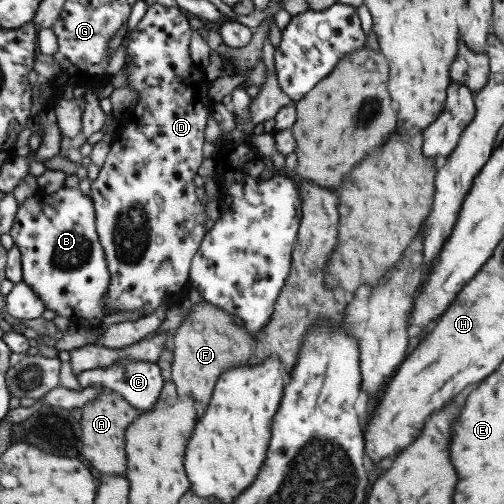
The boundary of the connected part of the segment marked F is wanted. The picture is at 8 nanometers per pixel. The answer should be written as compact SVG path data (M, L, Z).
M203 299L191 305L172 337L170 380L179 397L189 396L193 400L196 419L199 419L203 416L203 411L207 410L215 381L221 372L231 367L247 365L247 358L253 353L254 337L243 327L235 325L224 310Z

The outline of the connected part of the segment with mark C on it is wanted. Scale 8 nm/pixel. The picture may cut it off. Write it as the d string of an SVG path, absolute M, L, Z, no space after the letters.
M121 359L107 368L83 370L81 374L75 376L75 380L82 389L98 384L99 387L105 387L108 391L119 393L129 406L133 406L138 411L153 410L153 404L157 402L164 383L159 375L159 367L155 363L131 359Z

